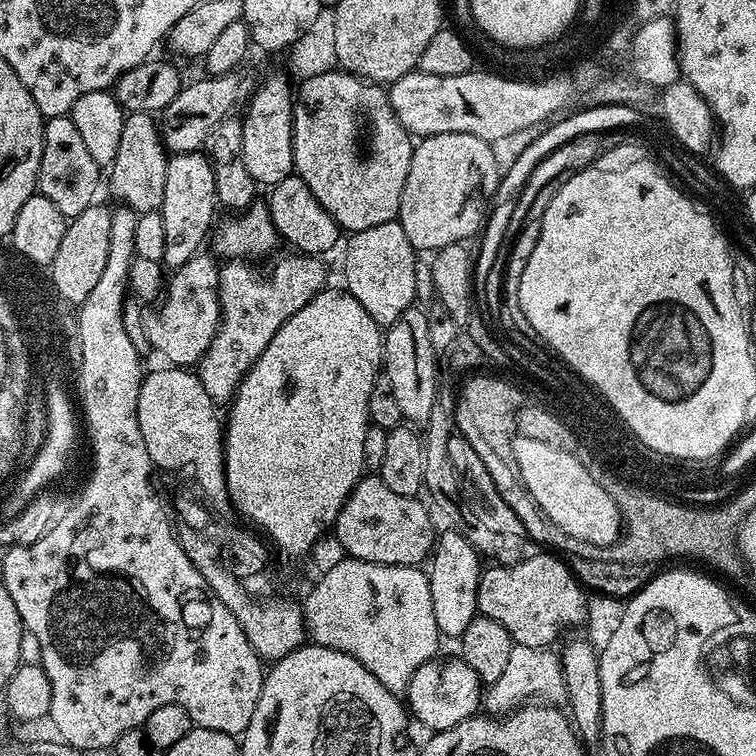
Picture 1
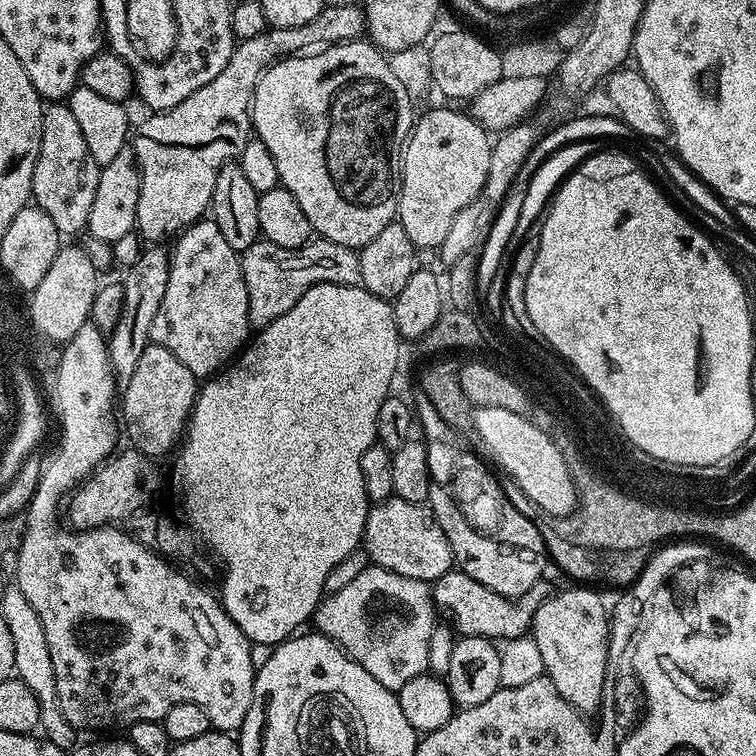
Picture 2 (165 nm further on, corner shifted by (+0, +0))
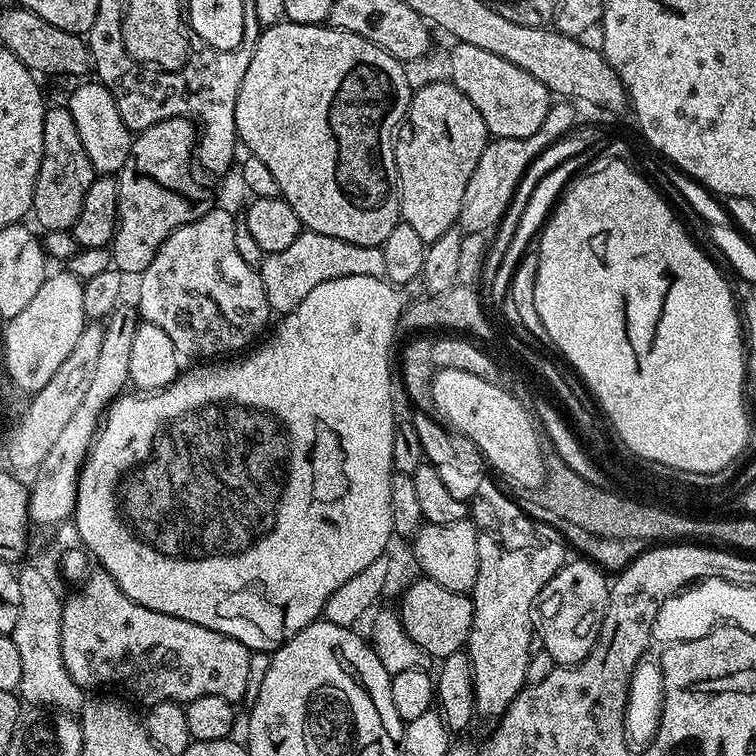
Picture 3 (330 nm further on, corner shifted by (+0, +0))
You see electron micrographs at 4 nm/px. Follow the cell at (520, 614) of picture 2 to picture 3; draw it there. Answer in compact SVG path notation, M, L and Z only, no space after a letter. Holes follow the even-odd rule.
M419 578L404 592L398 615L406 634L429 657L443 658L461 651L468 643L472 629L472 602L465 593L446 590L438 582Z

